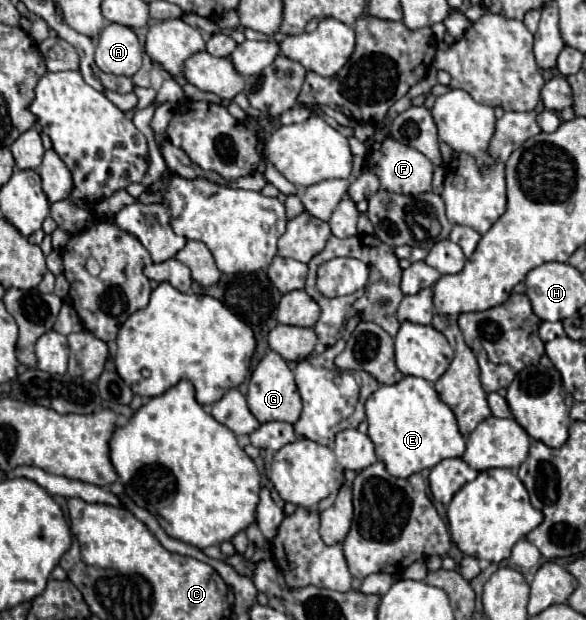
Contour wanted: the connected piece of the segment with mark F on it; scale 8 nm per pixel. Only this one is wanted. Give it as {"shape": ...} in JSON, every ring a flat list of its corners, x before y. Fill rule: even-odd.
{"shape":[[387,137,381,145,381,149,373,151,371,155,367,155,365,159,367,163,367,169,373,171,379,181,381,181,381,187,385,191,391,191,391,193,405,193,405,195,419,195,419,193,427,193,431,191,431,177,433,177,433,163,417,153,413,147,407,147,407,145,401,145,399,141,393,141,391,137]]}

